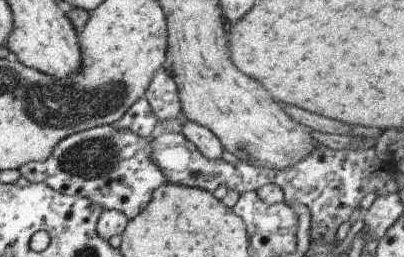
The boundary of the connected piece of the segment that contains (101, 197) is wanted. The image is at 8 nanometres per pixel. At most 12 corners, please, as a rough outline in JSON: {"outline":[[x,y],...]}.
{"outline":[[112,124],[19,171],[134,219],[167,182],[151,136]]}

